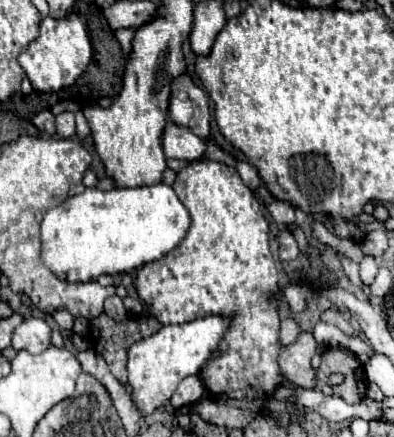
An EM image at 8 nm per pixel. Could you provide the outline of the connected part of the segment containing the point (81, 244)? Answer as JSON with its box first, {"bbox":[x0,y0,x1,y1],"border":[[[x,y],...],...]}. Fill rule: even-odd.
{"bbox":[42,183,192,281],"border":[[[156,183],[134,189],[114,187],[100,191],[86,189],[50,209],[42,221],[42,261],[60,279],[94,281],[100,275],[130,273],[146,263],[164,259],[192,225],[190,213],[176,197],[174,189]]]}

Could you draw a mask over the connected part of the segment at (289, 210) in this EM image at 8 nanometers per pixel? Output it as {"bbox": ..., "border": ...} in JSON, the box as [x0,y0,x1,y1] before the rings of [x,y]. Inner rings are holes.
{"bbox":[268,201,296,225],"border":[[[272,201],[270,207],[268,207],[272,219],[278,223],[278,225],[288,225],[288,223],[294,223],[296,217],[294,217],[294,207],[290,203],[284,203],[284,201]]]}

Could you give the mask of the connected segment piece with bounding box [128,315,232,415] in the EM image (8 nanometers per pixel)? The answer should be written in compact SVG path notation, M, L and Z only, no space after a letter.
M206 315L188 323L166 325L152 337L134 343L128 351L128 383L132 387L134 403L150 415L156 407L170 401L182 379L200 375L202 367L218 351L218 343L222 343L230 323L232 315Z

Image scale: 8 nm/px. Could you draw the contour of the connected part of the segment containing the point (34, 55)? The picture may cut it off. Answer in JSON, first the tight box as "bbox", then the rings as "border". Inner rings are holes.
{"bbox":[18,13,92,91],"border":[[[68,13],[62,19],[50,15],[40,21],[40,35],[18,55],[18,63],[26,71],[36,91],[58,91],[70,87],[88,67],[92,59],[92,45],[86,33],[86,25],[76,13]]]}

